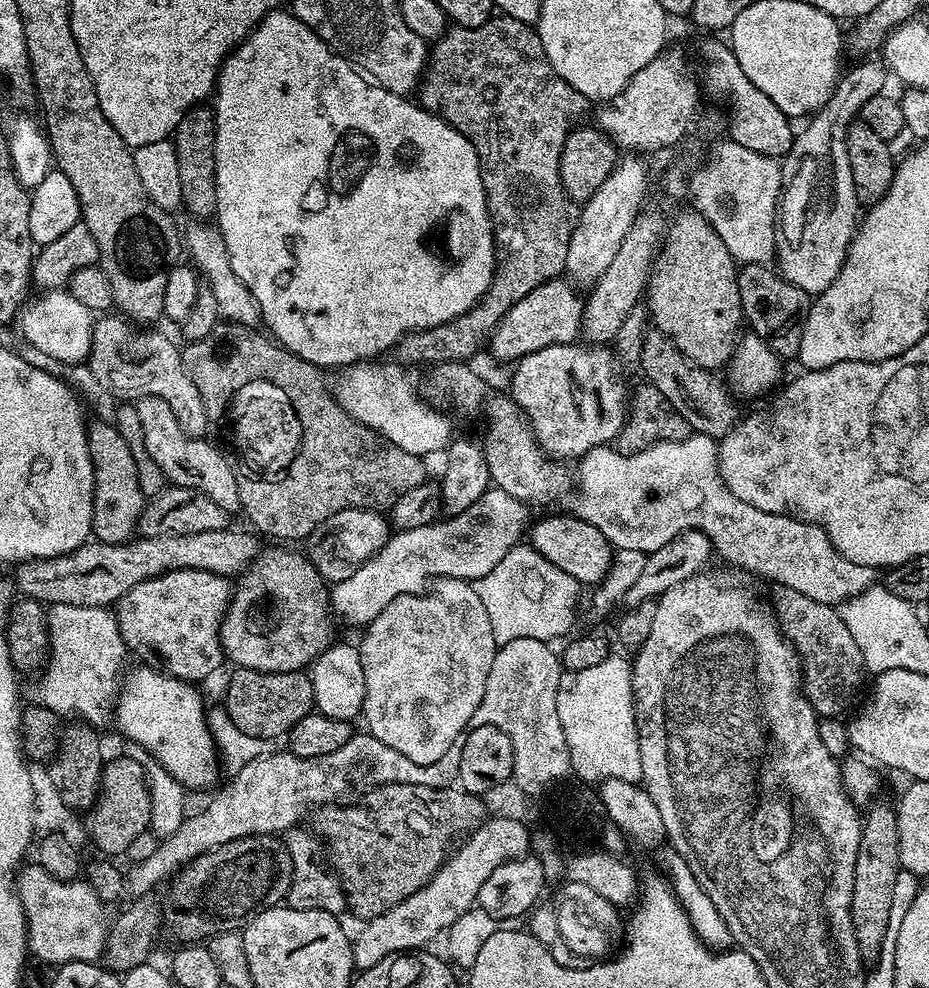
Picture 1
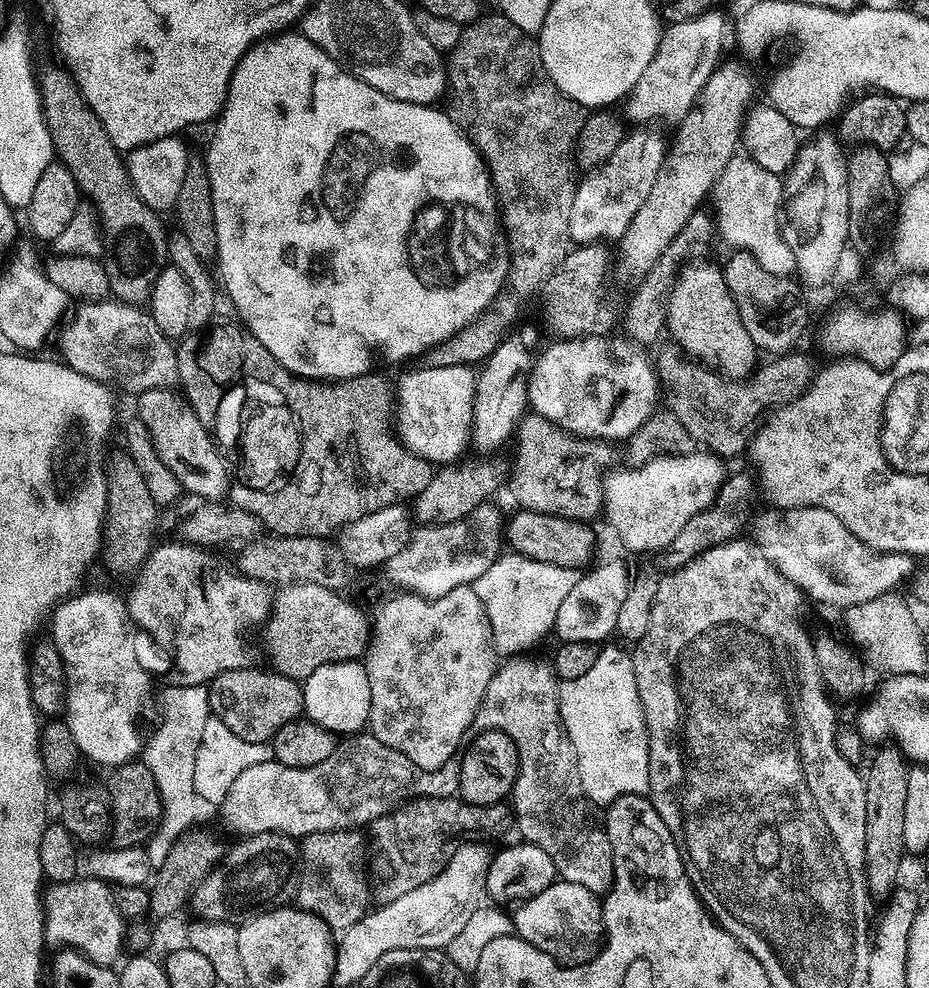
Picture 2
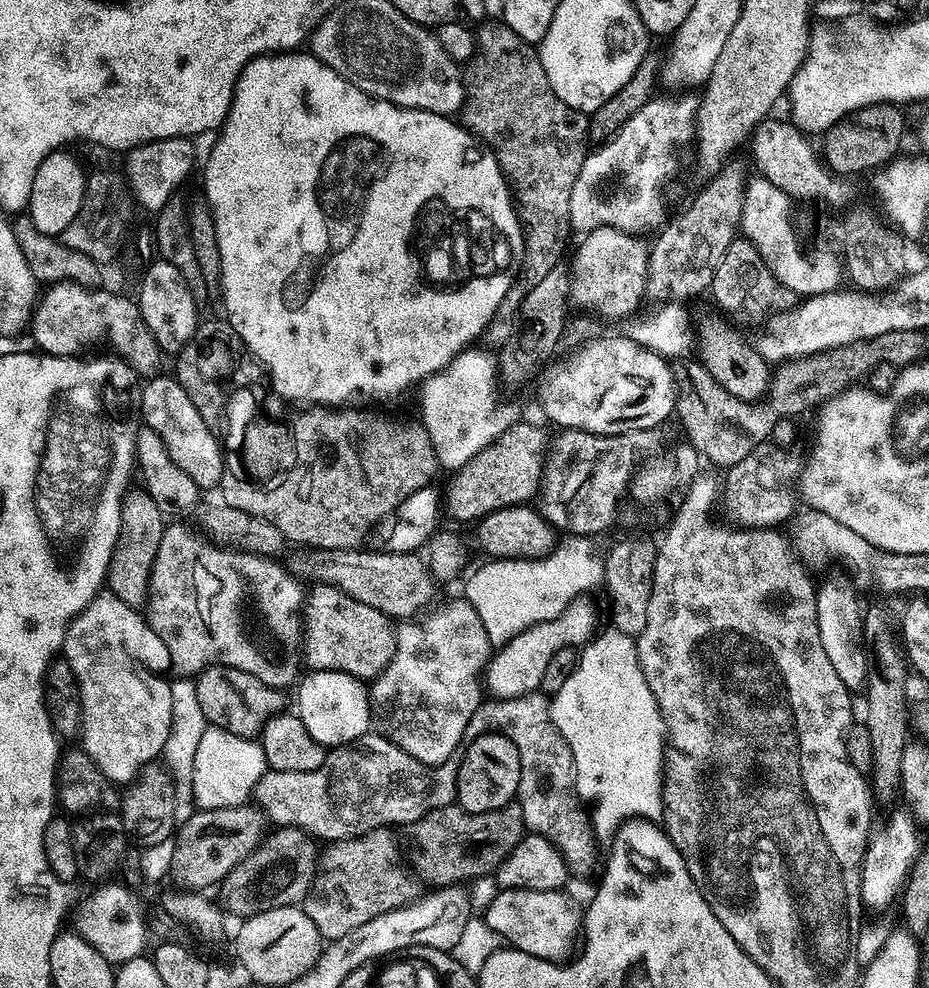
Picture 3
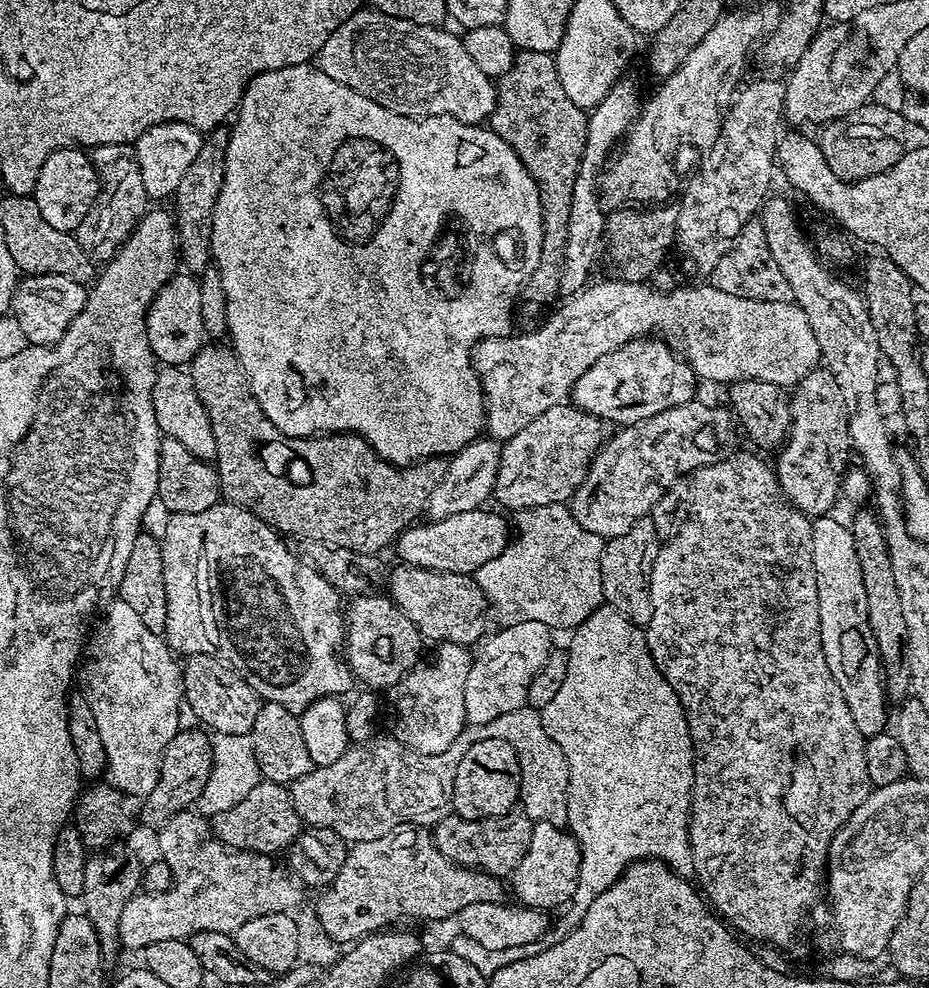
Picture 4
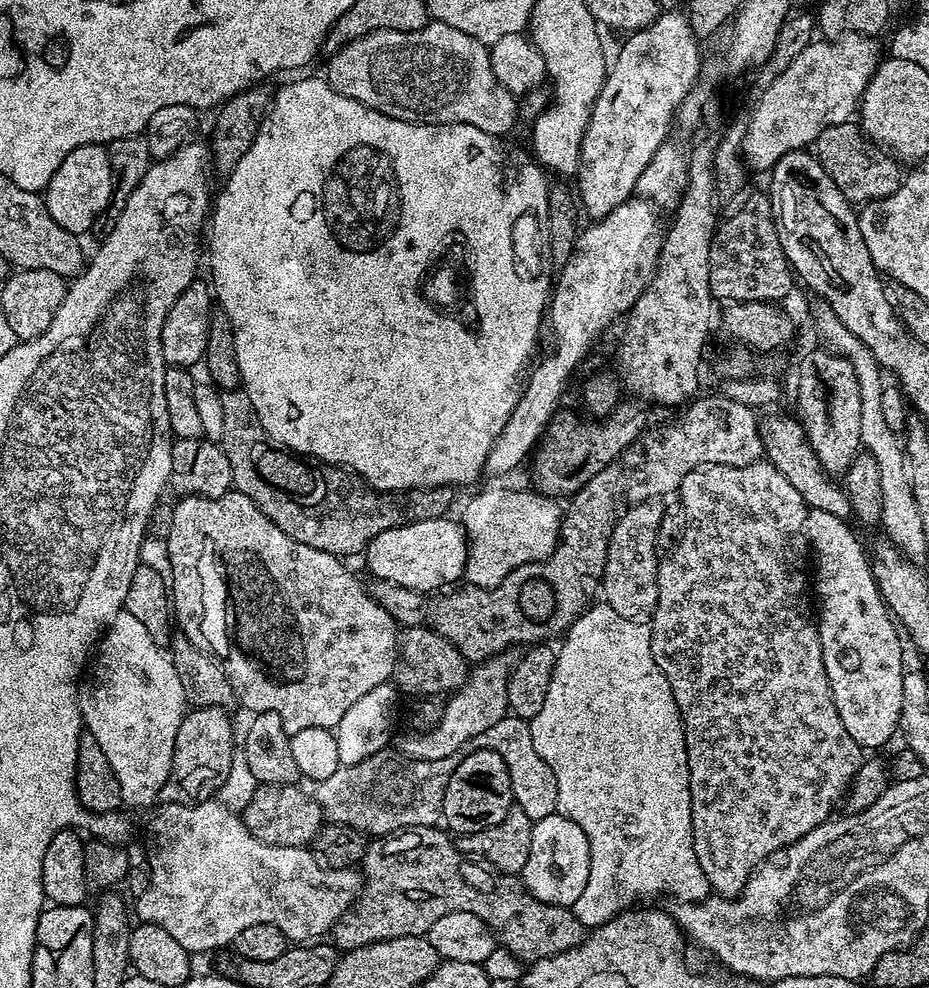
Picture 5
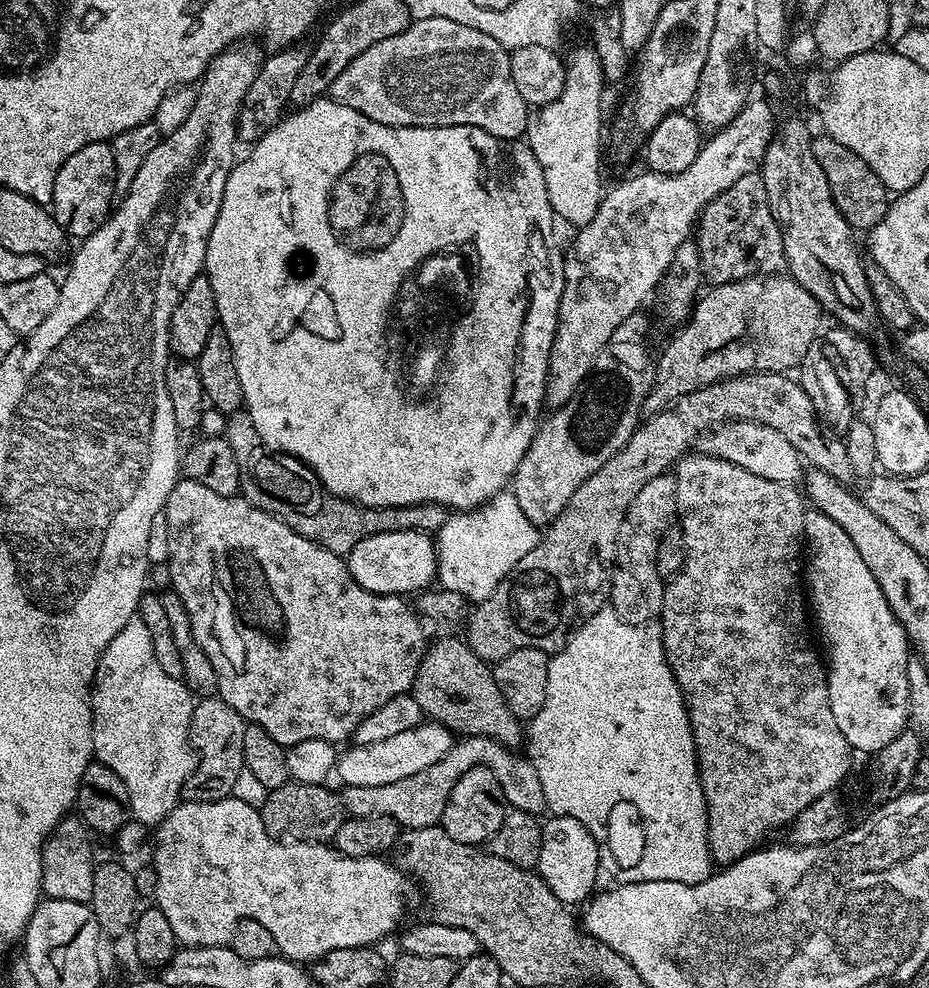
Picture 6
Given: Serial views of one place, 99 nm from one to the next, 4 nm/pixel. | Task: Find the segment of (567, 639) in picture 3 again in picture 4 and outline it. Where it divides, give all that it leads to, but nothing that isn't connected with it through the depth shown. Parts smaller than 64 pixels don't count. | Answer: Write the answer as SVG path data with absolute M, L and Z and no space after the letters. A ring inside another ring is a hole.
M518 622L514 626L503 626L487 637L479 645L480 653L475 653L470 674L466 674L466 721L468 724L485 724L494 722L494 718L502 718L502 714L510 714L510 710L518 710L528 704L530 682L538 670L542 670L544 660L554 650L552 644L553 629L544 627L542 622Z

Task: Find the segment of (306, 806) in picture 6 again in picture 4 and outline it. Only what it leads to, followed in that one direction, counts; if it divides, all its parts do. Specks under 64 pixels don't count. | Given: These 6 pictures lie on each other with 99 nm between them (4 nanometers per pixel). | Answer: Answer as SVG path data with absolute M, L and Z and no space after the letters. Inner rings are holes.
M261 779L260 784L254 786L254 790L250 790L250 794L246 794L246 798L242 798L242 802L238 802L238 806L230 806L230 810L222 810L222 814L214 814L211 816L210 823L212 826L212 835L215 836L216 839L222 841L223 844L228 845L230 848L239 848L242 852L260 852L264 856L272 856L273 854L277 854L276 852L283 853L296 841L296 835L302 830L302 821L298 810L294 810L291 791L289 791L285 785L275 784L266 779Z

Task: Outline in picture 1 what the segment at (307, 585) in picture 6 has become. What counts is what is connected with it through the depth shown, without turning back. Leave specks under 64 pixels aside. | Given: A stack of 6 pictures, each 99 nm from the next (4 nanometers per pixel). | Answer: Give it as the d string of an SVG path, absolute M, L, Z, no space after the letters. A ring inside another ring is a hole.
M179 568L173 572L163 572L146 582L138 582L134 590L116 601L114 611L125 645L141 644L142 647L157 652L162 659L168 660L166 668L171 675L180 680L197 682L196 680L206 679L211 672L218 671L220 663L225 663L224 648L220 645L220 623L224 620L229 599L229 581L217 572L203 572L200 568Z

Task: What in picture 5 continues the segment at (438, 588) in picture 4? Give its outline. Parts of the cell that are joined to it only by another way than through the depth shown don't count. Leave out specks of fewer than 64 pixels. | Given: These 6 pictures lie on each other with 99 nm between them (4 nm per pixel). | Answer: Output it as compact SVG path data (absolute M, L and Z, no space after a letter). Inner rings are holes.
M612 466L604 468L574 493L570 500L572 505L566 508L560 522L560 543L545 560L535 560L518 566L513 572L506 574L506 578L502 578L502 582L493 588L456 586L437 595L433 599L437 600L433 604L431 601L426 612L430 627L439 636L449 640L469 662L489 660L491 656L507 653L509 651L507 648L512 648L515 644L535 646L541 642L551 641L551 636L563 637L585 607L584 576L600 578L604 575L612 528L618 519L616 495L619 492L621 495L622 492L622 484L620 488L619 482L616 481L616 470Z

